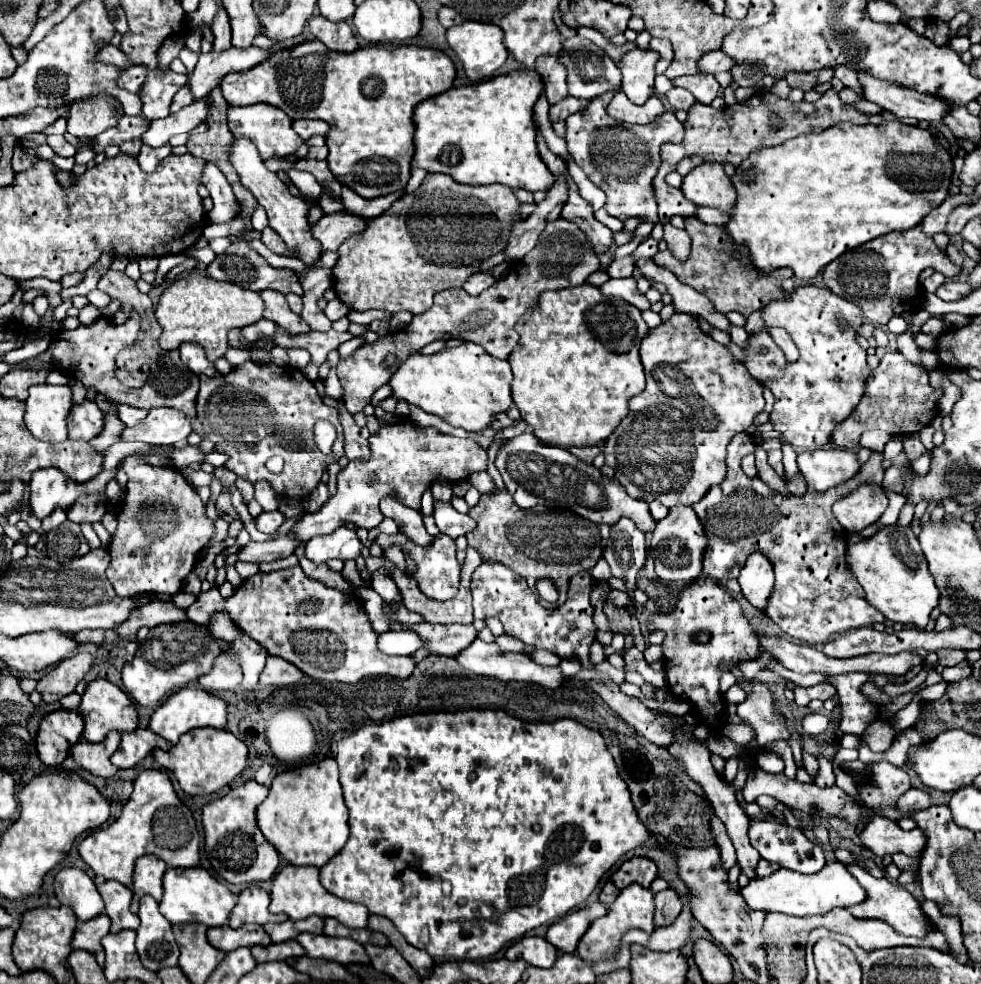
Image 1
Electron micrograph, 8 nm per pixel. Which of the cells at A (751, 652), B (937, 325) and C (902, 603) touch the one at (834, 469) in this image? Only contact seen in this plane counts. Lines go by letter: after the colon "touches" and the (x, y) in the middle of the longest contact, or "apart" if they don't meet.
A: apart
B: apart
C: apart

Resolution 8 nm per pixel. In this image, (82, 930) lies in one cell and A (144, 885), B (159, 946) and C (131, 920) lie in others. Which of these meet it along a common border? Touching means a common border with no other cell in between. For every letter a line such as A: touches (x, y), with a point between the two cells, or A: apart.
A: apart
B: apart
C: touches (109, 919)

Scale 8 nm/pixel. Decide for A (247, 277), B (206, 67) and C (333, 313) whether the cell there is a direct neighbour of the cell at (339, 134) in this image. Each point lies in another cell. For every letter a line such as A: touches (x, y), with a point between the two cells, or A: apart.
A: apart
B: touches (251, 68)
C: apart

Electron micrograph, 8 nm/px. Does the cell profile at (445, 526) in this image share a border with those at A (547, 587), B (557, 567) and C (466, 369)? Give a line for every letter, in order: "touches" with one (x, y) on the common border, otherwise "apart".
A: apart
B: touches (474, 520)
C: apart

